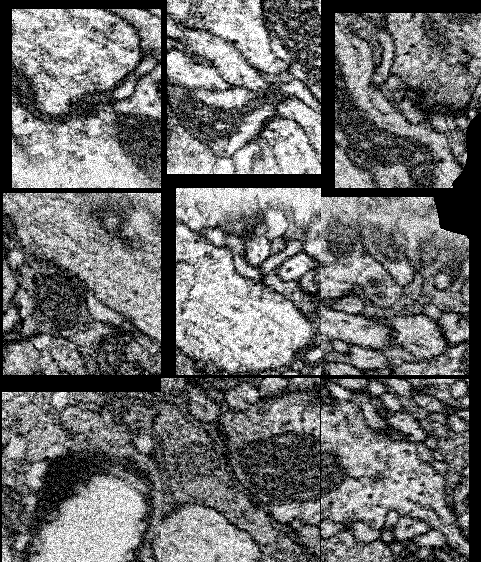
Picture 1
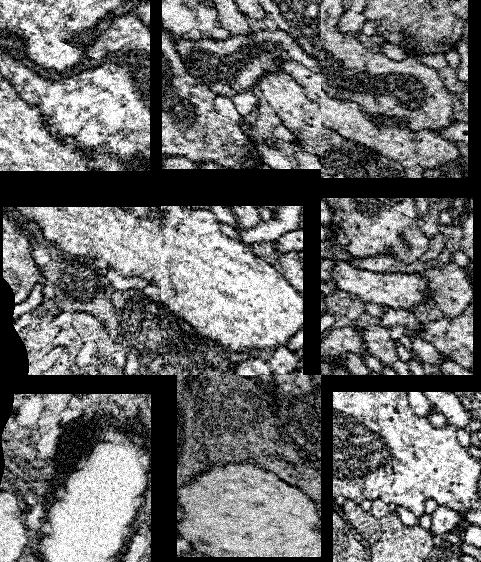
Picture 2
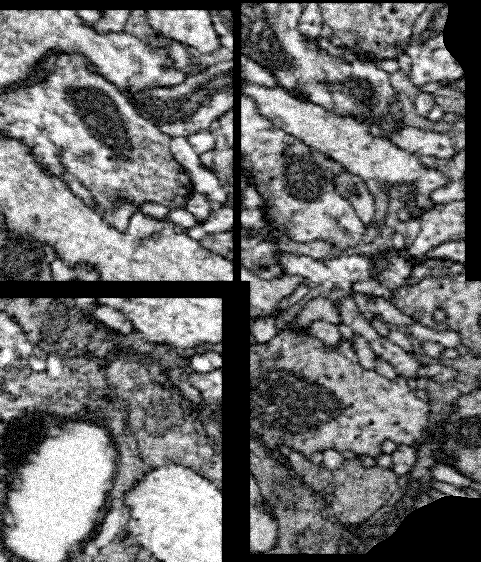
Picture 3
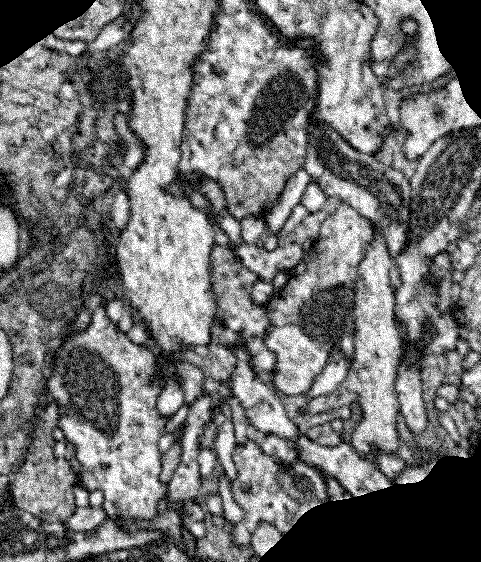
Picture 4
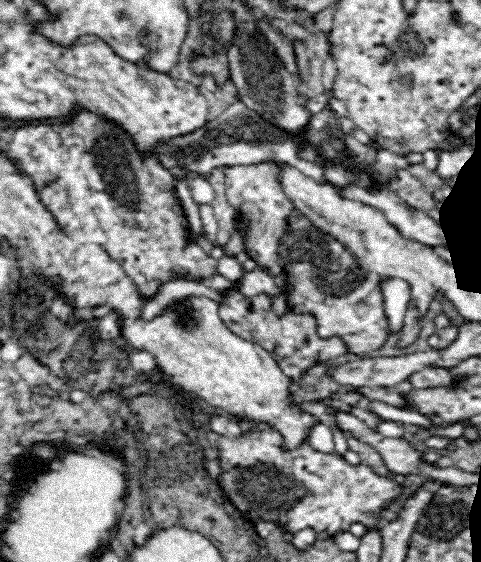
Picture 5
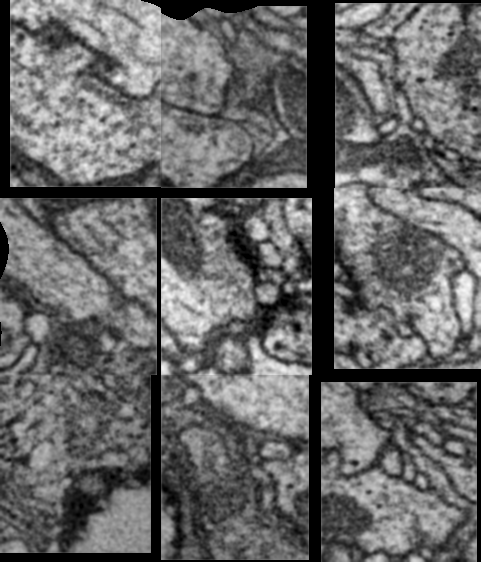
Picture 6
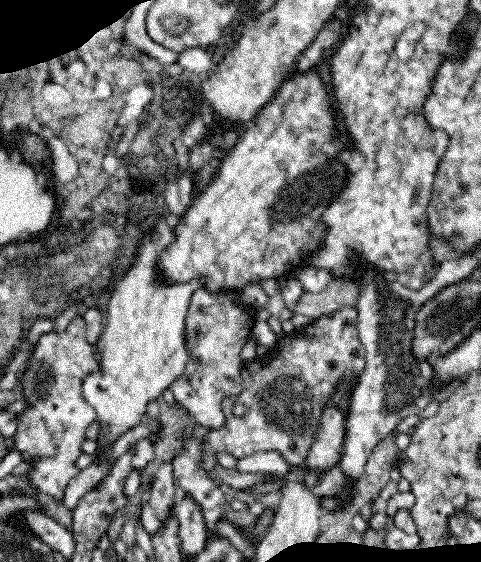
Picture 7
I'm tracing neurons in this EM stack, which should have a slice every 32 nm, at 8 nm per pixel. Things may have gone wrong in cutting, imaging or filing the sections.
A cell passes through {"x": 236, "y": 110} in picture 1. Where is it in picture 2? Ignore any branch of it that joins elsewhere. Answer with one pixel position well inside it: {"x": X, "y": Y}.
{"x": 224, "y": 68}

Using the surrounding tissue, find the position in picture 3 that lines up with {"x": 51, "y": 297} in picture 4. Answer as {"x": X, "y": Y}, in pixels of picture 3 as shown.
{"x": 160, "y": 414}

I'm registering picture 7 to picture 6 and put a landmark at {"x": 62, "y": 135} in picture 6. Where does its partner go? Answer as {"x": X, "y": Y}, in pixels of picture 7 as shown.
{"x": 380, "y": 48}

